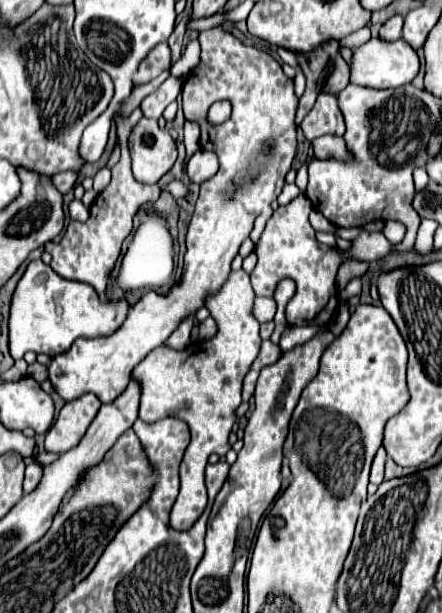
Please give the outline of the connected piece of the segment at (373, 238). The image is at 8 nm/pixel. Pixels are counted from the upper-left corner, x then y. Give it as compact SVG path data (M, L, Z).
M363 231L359 237L353 239L351 249L347 249L345 253L349 255L349 259L371 263L383 259L389 251L391 251L391 243L383 237L383 233Z

